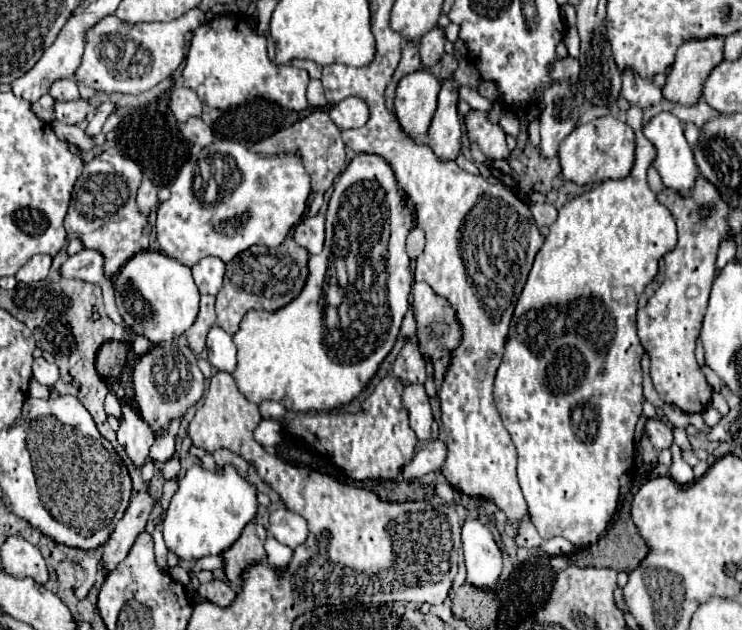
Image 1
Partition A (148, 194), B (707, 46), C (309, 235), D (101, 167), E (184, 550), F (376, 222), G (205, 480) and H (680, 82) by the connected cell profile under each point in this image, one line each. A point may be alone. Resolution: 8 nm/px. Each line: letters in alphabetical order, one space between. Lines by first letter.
A
B H
C
D
E G
F

